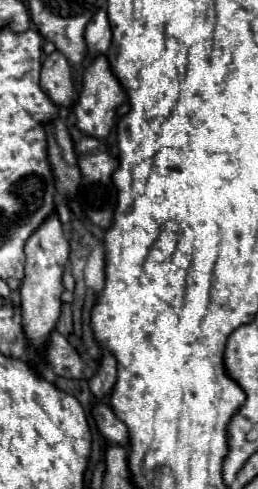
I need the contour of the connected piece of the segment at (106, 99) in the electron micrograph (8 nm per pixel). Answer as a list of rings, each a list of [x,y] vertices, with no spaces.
[[[101,55],[97,57],[91,67],[87,67],[85,75],[83,75],[83,89],[79,95],[79,101],[75,103],[77,107],[77,117],[75,117],[75,125],[79,127],[81,133],[95,137],[95,139],[105,139],[115,123],[115,109],[117,105],[121,105],[125,101],[125,91],[121,89],[117,77],[111,73],[107,59]]]

